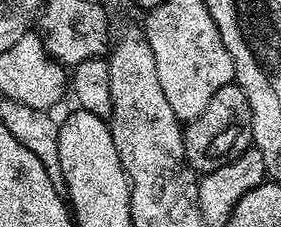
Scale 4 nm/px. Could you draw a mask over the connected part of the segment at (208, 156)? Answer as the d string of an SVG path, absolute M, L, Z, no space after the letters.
M231 82L216 90L216 94L212 94L208 101L208 106L204 106L196 119L185 125L182 137L186 160L198 174L216 170L251 148L254 142L252 110L242 87Z

